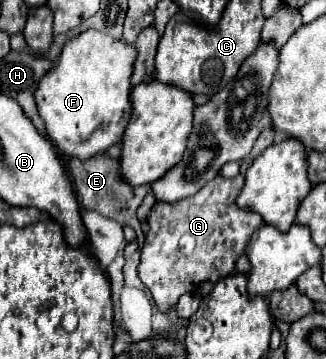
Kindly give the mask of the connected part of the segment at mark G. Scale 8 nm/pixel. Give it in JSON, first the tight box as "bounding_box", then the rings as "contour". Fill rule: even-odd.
{"bounding_box":[137,176,263,314],"contour":[[[215,176],[199,194],[175,204],[155,202],[151,208],[147,218],[149,232],[145,236],[137,272],[161,312],[167,314],[185,292],[193,292],[201,282],[217,282],[225,274],[231,274],[235,260],[245,252],[251,234],[263,226],[261,214],[241,210],[235,202],[243,184],[243,176],[229,180]]]}

